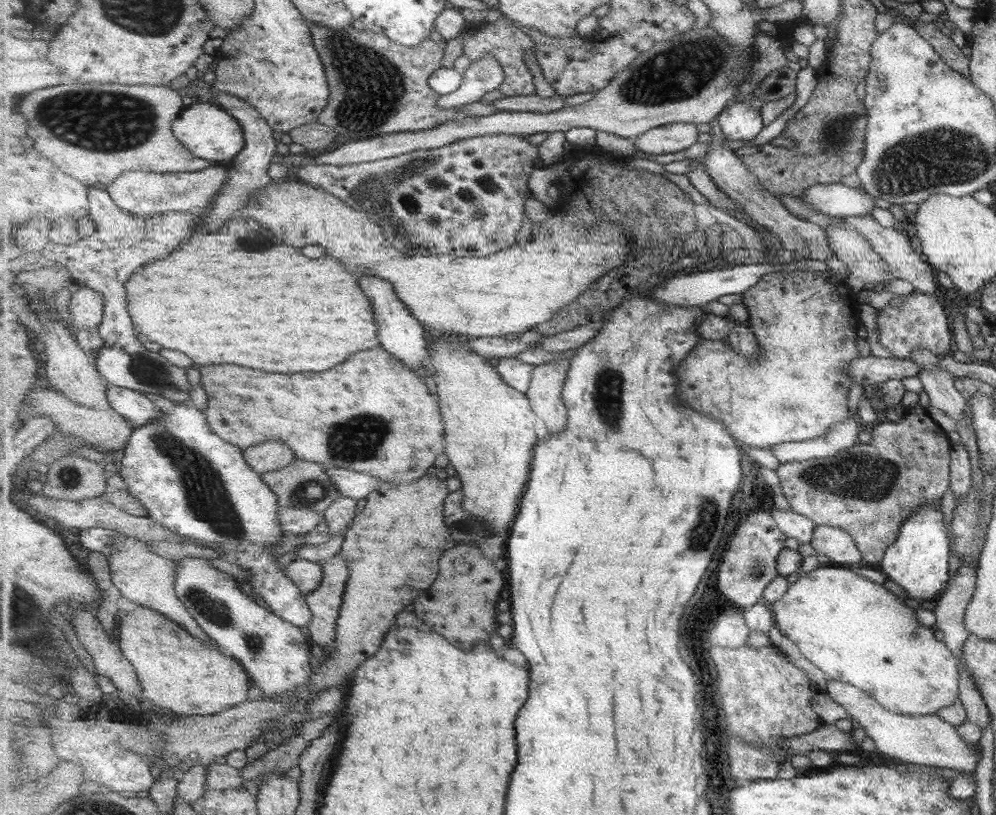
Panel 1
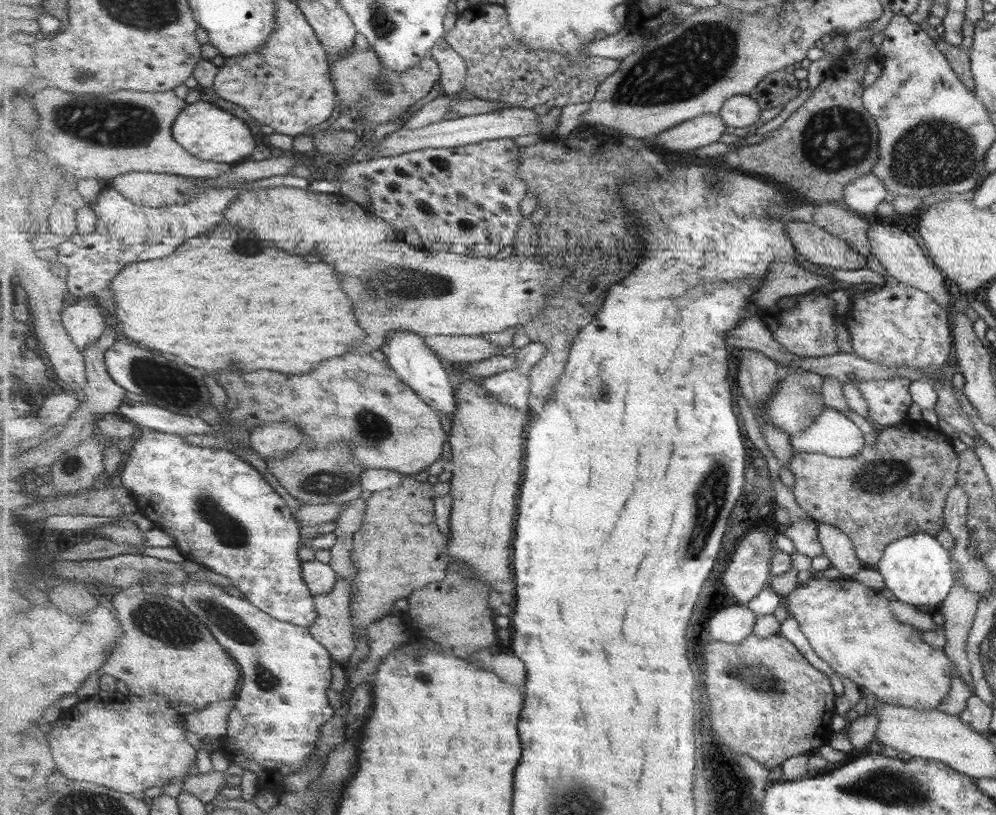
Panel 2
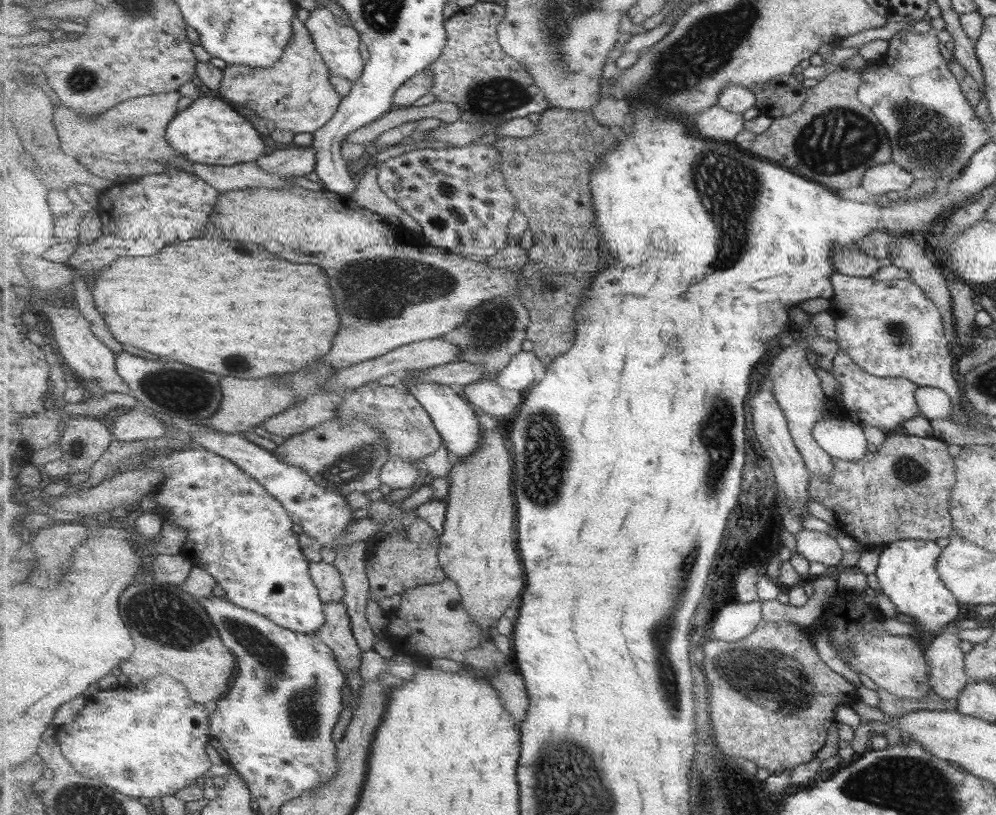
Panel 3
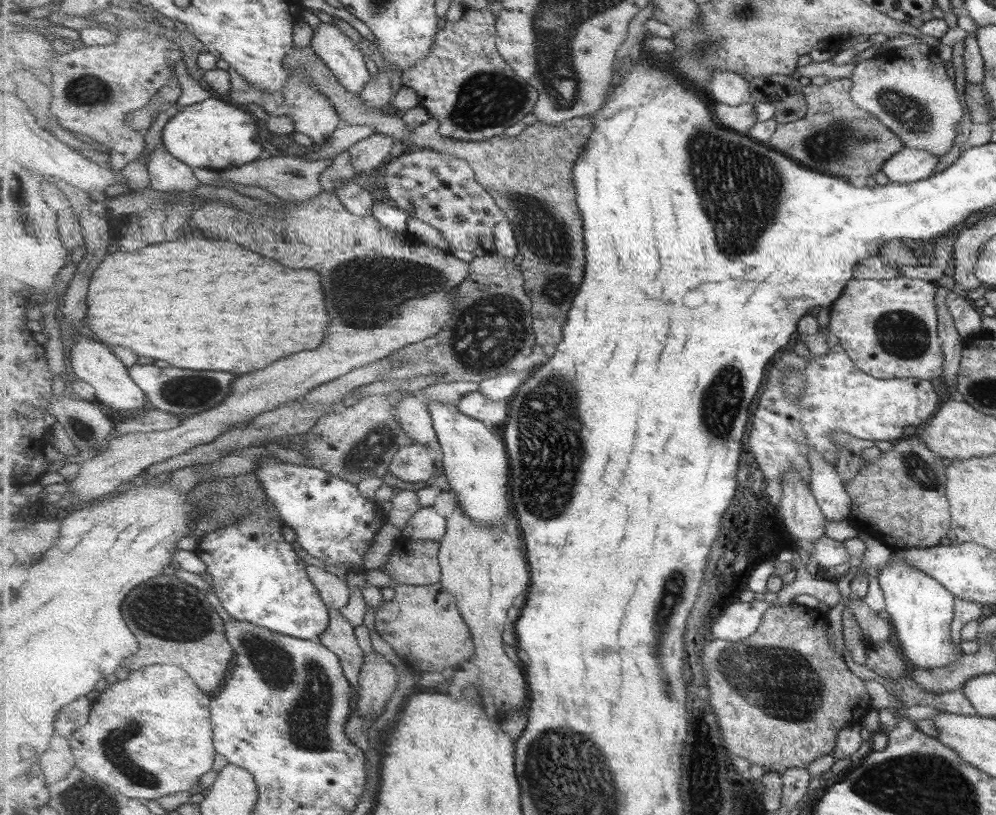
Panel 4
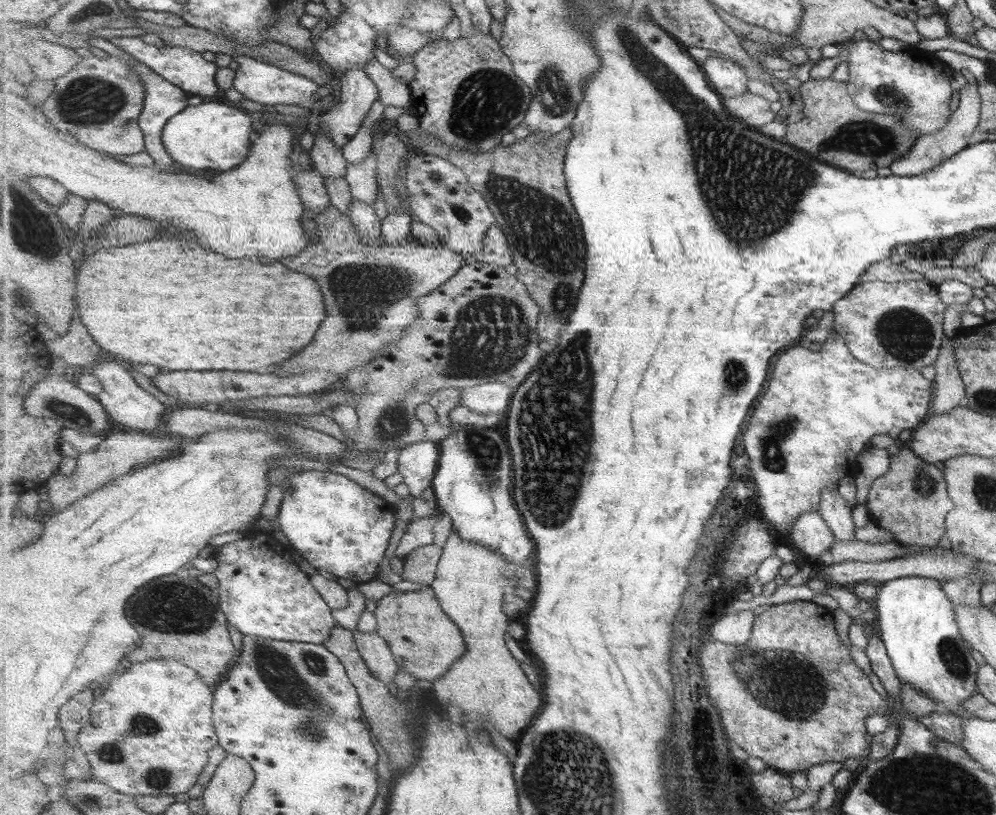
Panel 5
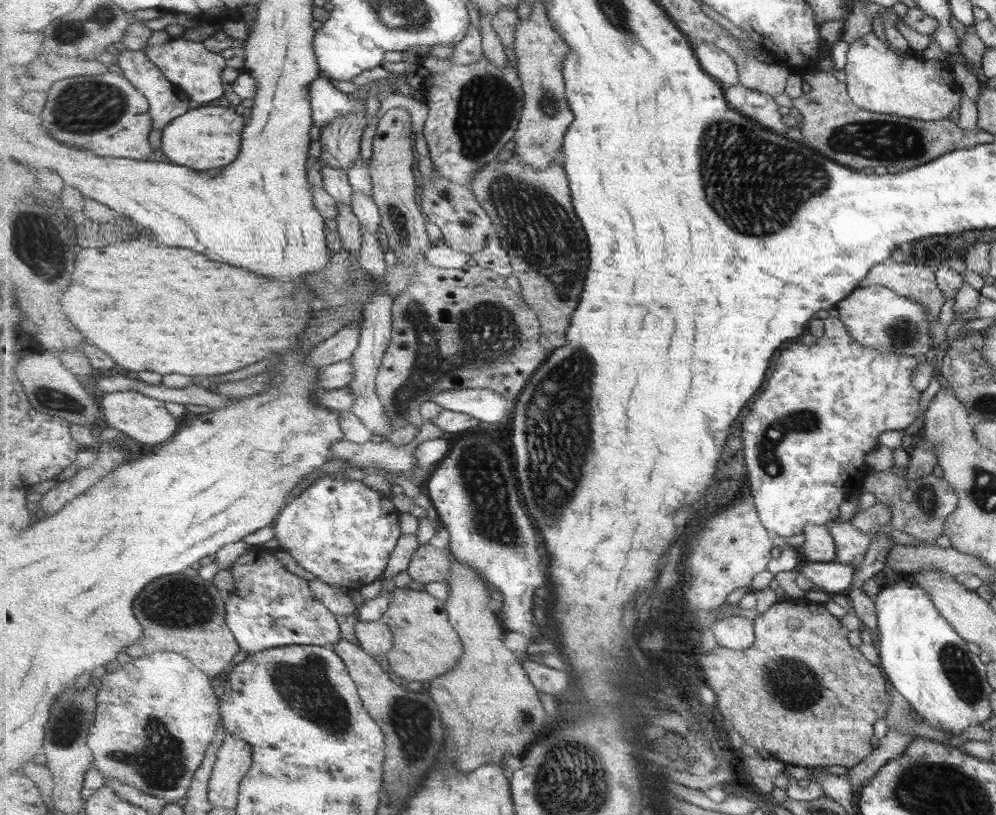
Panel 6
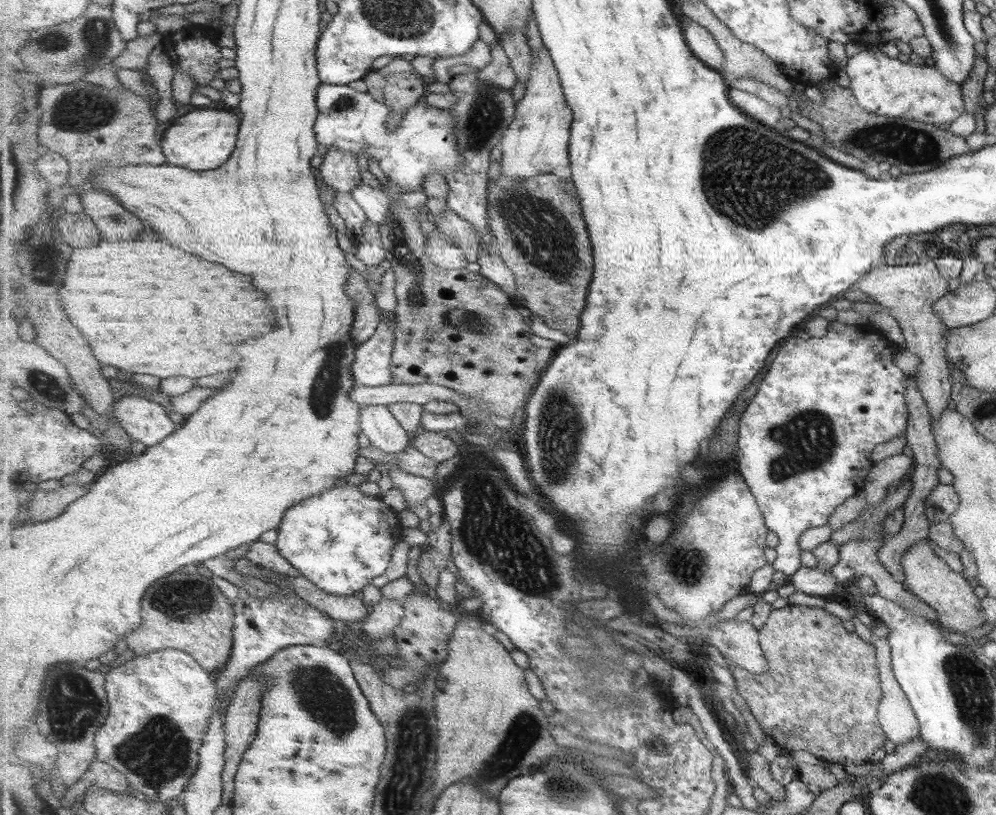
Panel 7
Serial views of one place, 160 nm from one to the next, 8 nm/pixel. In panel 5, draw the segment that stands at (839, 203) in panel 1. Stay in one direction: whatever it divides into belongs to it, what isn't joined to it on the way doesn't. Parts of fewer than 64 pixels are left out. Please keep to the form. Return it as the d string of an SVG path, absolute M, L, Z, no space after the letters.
M978 82L973 84L965 83L959 90L959 102L957 109L950 114L947 124L941 127L941 130L936 130L933 134L925 134L915 138L909 153L905 153L904 157L893 161L889 166L891 175L900 177L909 177L910 175L917 176L923 172L927 172L941 164L944 160L951 158L957 154L962 148L967 147L967 141L972 136L975 128L977 128L979 113L980 113L980 98L977 90Z

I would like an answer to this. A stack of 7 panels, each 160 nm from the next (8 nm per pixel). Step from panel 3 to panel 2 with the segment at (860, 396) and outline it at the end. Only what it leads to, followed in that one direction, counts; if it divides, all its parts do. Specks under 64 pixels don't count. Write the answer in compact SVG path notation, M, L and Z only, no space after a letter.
M901 377L859 383L857 390L869 408L867 419L878 428L906 422L907 409L912 403L909 384L911 379Z

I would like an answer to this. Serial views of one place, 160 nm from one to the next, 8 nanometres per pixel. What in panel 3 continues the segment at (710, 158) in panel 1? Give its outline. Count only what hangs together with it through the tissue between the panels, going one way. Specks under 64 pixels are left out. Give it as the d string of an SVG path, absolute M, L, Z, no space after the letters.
M833 246L832 262L836 273L857 278L869 278L879 270L875 258L866 256L856 248Z

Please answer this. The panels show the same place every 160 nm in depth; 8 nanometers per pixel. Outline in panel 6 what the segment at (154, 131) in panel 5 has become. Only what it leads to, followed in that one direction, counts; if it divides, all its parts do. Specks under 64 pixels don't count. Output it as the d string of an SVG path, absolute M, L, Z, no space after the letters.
M118 45L114 52L118 56L117 65L122 69L122 74L125 75L147 98L150 102L148 114L152 118L152 125L155 130L158 128L164 129L169 123L175 121L176 118L183 116L191 109L189 104L190 96L180 87L174 85L157 64L149 59L148 54L144 50L129 50Z

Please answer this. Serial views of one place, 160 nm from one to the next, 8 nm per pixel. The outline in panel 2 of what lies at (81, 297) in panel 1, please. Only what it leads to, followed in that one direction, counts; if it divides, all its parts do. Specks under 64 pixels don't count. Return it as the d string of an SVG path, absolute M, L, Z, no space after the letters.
M87 297L69 301L61 316L63 328L69 331L81 352L96 343L105 332L106 320L101 316L99 304Z

